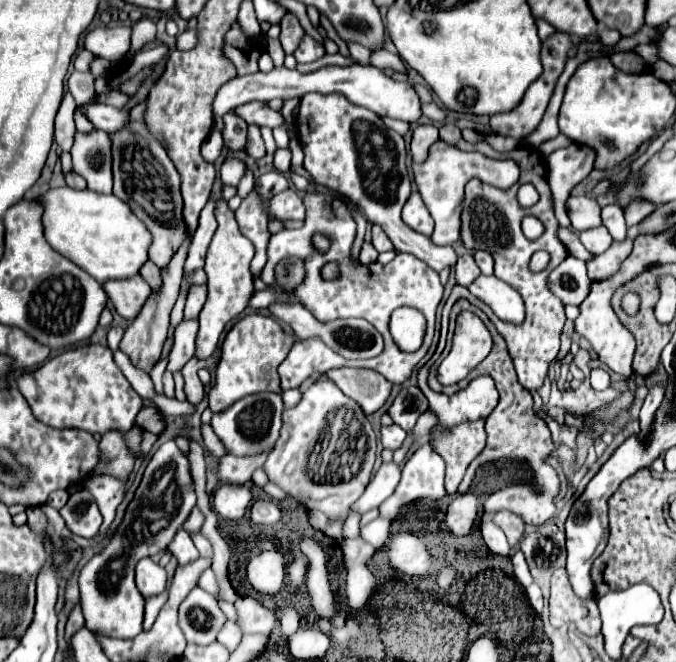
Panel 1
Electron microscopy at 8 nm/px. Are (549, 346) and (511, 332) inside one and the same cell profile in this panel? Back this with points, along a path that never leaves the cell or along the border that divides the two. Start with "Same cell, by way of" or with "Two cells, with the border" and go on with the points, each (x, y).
Same cell, by way of (528, 347)

